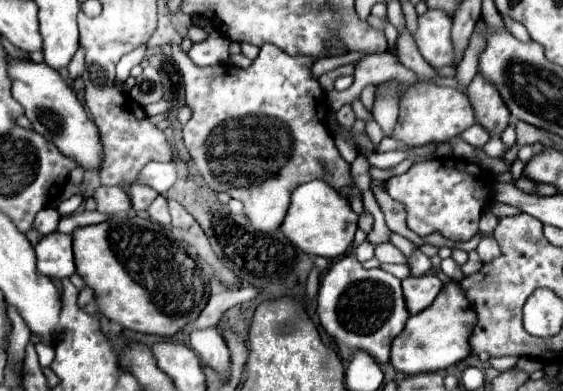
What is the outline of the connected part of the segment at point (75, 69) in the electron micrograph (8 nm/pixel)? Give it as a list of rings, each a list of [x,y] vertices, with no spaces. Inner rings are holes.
[[[80,46],[80,48],[78,48],[78,52],[74,54],[72,62],[68,64],[68,72],[70,72],[70,78],[74,80],[74,78],[82,76],[82,70],[84,70],[84,48]]]

